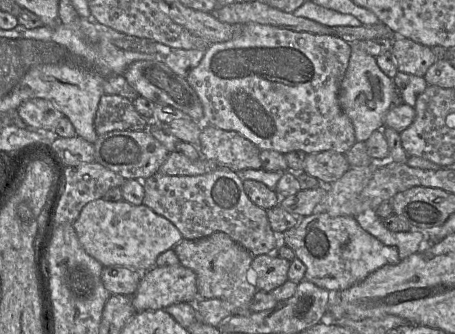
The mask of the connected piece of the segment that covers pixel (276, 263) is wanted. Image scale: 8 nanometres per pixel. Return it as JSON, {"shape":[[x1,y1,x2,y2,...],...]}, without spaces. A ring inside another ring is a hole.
{"shape":[[276,251,268,255,253,258,251,276,258,291,270,293,285,284,288,280,290,262,276,255]]}

